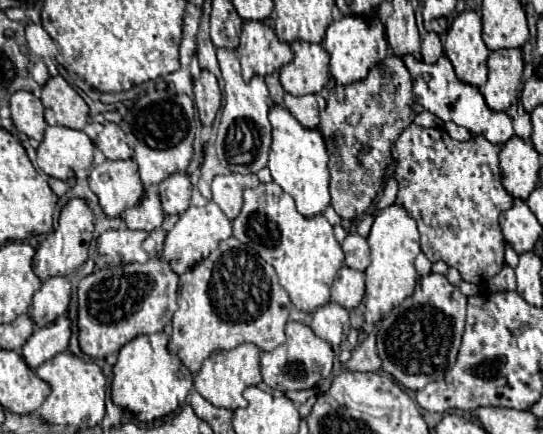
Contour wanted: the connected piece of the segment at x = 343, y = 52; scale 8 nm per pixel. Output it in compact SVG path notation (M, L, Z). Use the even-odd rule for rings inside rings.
M343 16L341 20L329 24L323 48L329 52L329 70L337 86L349 86L367 78L369 70L383 62L387 56L387 40L385 40L385 26L379 22L377 16L361 18L361 16Z

